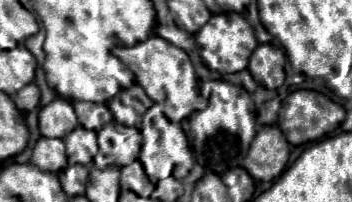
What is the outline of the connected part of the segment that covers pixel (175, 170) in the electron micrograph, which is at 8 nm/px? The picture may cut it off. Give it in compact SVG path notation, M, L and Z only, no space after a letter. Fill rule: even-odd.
M153 104L145 116L143 116L143 126L141 126L141 134L143 134L143 146L141 146L141 164L149 176L149 180L153 184L157 184L157 180L167 178L167 176L175 176L177 180L185 178L193 166L193 154L187 142L185 132L181 130L181 126L169 122L163 114L163 104Z

